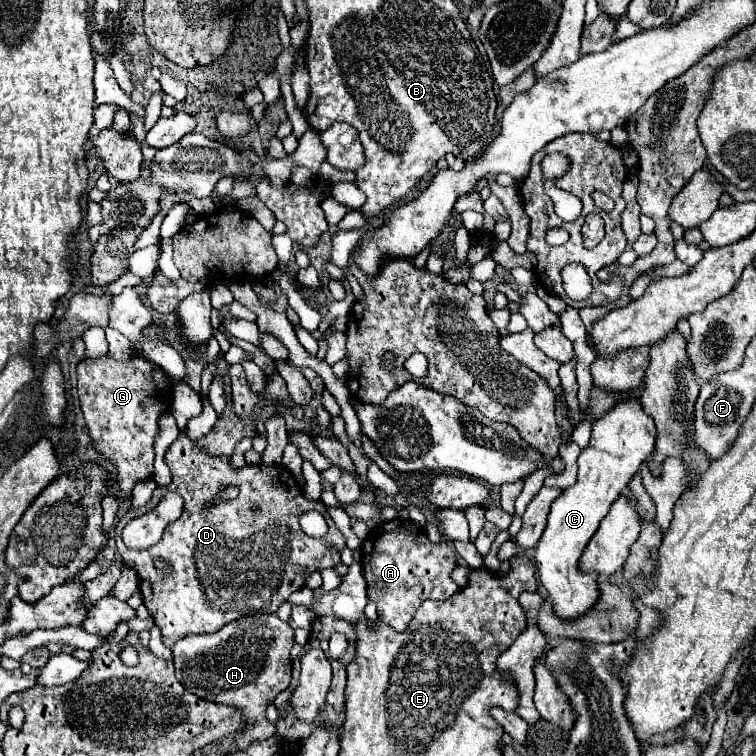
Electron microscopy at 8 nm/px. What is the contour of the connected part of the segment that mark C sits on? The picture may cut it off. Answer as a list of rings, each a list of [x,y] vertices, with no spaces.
[[[622,399],[610,411],[594,419],[592,439],[578,457],[578,479],[572,487],[552,503],[548,525],[536,545],[536,567],[542,585],[550,593],[550,601],[558,617],[572,619],[588,611],[596,597],[596,575],[580,573],[578,559],[596,533],[602,519],[608,515],[612,503],[628,489],[628,483],[656,449],[656,423],[644,411],[640,399]]]

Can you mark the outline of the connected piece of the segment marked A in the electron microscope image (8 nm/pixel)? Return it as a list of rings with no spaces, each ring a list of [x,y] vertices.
[[[396,517],[396,521],[386,521],[370,529],[368,537],[362,541],[362,569],[364,569],[364,579],[368,583],[368,597],[378,605],[380,623],[386,623],[396,631],[406,631],[416,615],[416,609],[422,605],[424,599],[452,597],[458,591],[456,583],[450,579],[450,573],[454,569],[454,559],[456,553],[444,541],[438,545],[430,543],[424,529],[412,523],[410,519]]]

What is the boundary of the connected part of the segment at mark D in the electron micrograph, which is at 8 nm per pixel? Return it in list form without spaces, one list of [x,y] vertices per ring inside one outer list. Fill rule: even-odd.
[[[184,381],[176,383],[172,393],[172,415],[176,417],[180,435],[166,451],[172,483],[168,487],[156,487],[152,499],[144,507],[128,511],[114,529],[118,553],[122,561],[138,573],[144,605],[160,627],[162,641],[168,649],[172,649],[182,637],[214,633],[226,623],[248,615],[276,613],[294,591],[304,587],[310,573],[336,567],[340,563],[340,553],[346,547],[342,533],[328,513],[324,513],[328,533],[322,539],[308,537],[300,529],[300,515],[308,509],[316,509],[316,503],[304,497],[302,487],[288,469],[266,463],[246,463],[236,469],[228,457],[210,455],[192,441],[186,435],[186,425],[190,417],[200,413],[200,393]],[[222,481],[234,483],[240,489],[240,495],[224,505],[214,505],[212,501],[222,489]],[[168,491],[174,491],[184,499],[180,519],[164,529],[162,539],[154,547],[144,551],[128,549],[122,541],[124,525],[134,517],[154,511]],[[158,557],[172,563],[172,577],[156,575],[154,559]]]

